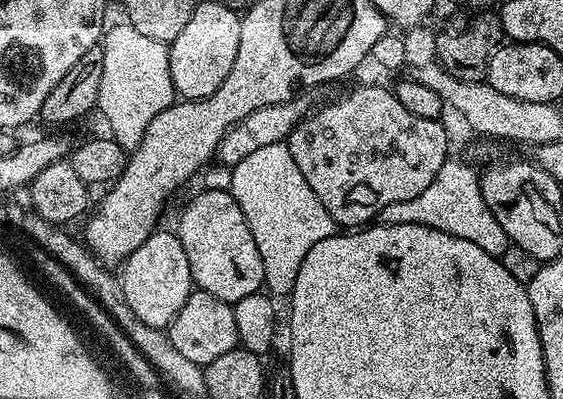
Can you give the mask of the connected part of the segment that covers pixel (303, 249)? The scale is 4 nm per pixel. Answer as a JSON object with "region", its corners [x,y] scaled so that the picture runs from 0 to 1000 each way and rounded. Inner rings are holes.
{"region":[[[512,356],[453,373],[453,383],[432,393],[432,404],[412,411],[410,429],[414,441],[403,474],[417,494],[425,524],[432,524],[446,594],[453,594],[453,624],[460,624],[460,644],[467,644],[469,717],[480,719],[476,727],[487,742],[512,742],[552,614],[595,586],[588,534],[581,534],[574,504],[560,494],[552,464],[545,464],[545,444],[531,434]]]}

